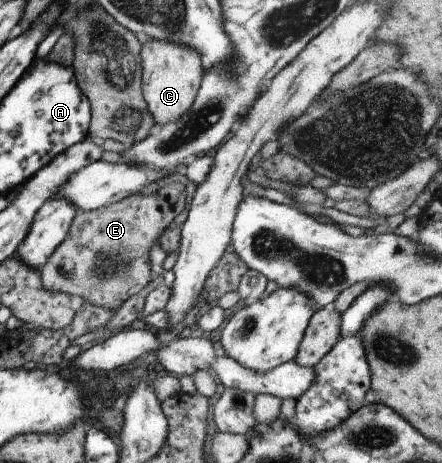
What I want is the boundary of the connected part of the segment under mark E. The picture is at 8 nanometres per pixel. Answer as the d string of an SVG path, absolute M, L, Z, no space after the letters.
M172 182L151 195L145 196L139 192L127 195L121 201L113 201L111 205L101 209L91 211L77 209L67 237L57 246L47 263L39 269L43 289L66 293L77 303L84 300L91 305L106 307L111 311L119 309L129 297L139 293L155 277L151 271L149 257L151 247L155 243L160 243L159 237L185 207L186 193L183 183Z

